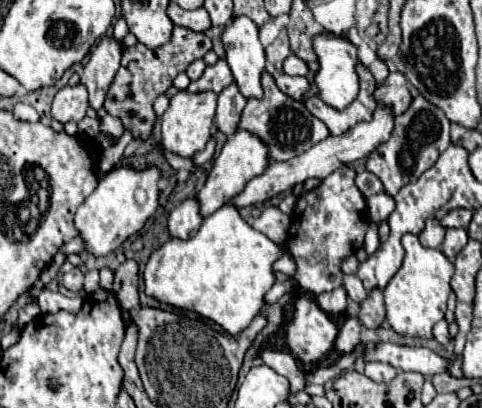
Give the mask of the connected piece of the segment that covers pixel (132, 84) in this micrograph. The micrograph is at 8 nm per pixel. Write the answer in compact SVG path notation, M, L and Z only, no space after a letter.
M174 26L172 40L164 46L158 46L152 50L152 48L146 48L144 44L136 44L124 50L120 70L108 90L104 108L108 110L108 114L118 116L124 128L130 130L134 138L144 138L144 140L150 138L156 122L156 116L152 110L154 100L172 86L172 80L176 78L176 74L184 72L194 60L202 58L208 50L212 50L212 40L204 32L194 32L182 26Z

